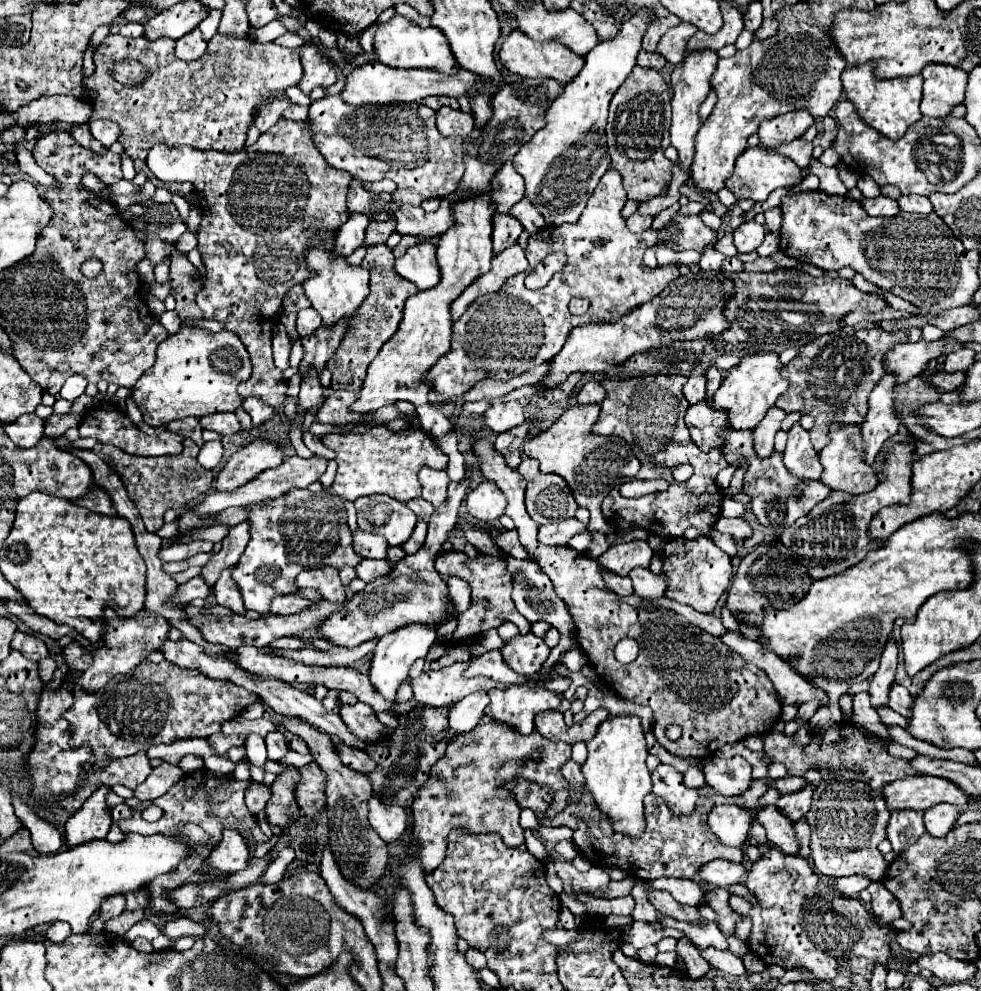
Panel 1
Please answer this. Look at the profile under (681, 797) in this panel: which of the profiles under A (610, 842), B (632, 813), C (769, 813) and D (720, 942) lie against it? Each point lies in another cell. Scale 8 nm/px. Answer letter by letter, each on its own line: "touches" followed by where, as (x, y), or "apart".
A: touches (670, 807)
B: touches (651, 782)
C: apart
D: apart

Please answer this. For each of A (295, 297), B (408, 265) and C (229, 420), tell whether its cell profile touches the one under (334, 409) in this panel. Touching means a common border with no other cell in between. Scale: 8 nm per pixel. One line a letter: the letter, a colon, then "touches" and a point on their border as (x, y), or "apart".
A: apart
B: apart
C: apart

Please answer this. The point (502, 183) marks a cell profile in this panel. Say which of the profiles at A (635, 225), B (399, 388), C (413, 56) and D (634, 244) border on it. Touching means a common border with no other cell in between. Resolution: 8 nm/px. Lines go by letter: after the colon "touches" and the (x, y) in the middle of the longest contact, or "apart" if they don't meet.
A: apart
B: touches (493, 201)
C: apart
D: apart

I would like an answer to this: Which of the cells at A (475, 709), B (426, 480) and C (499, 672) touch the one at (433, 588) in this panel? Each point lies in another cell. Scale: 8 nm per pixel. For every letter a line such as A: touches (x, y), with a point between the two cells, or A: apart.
A: apart
B: touches (446, 495)
C: apart

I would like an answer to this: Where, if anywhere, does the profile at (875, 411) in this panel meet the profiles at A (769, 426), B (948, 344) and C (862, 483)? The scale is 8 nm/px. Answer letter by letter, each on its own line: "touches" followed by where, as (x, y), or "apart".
A: apart
B: touches (894, 376)
C: touches (863, 445)

